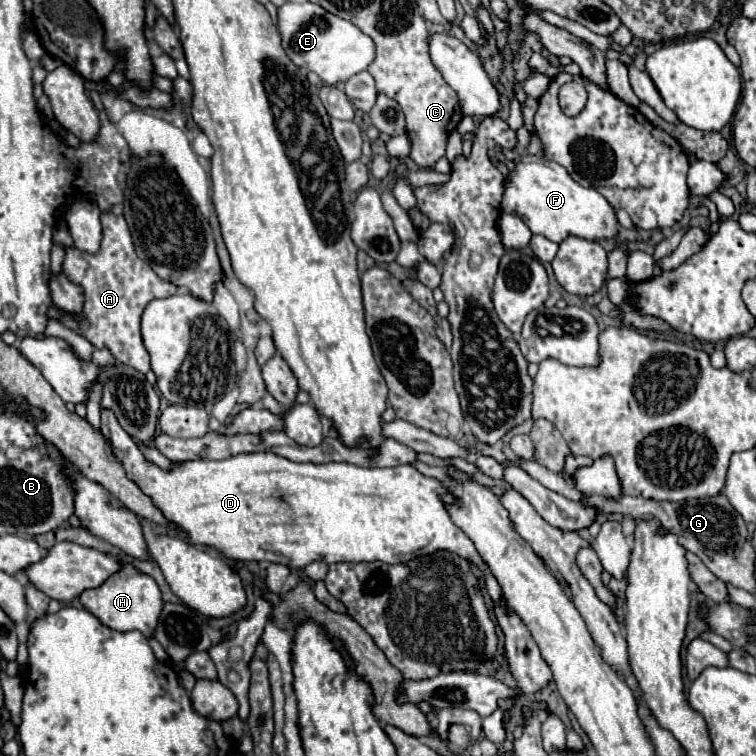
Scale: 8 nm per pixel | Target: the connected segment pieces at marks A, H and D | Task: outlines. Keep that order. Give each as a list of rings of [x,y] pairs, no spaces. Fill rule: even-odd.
[[[114,213],[102,215],[104,239],[102,247],[96,255],[84,253],[80,249],[66,249],[66,259],[62,271],[66,277],[80,287],[84,287],[84,309],[82,321],[74,321],[72,313],[64,313],[62,323],[76,333],[84,335],[96,349],[110,349],[110,353],[124,365],[138,369],[140,373],[150,371],[150,357],[144,349],[140,335],[140,317],[144,307],[152,299],[170,297],[180,291],[180,287],[160,279],[146,261],[140,261],[134,249],[132,235],[128,233],[128,223],[124,217],[116,217]]]
[[[118,559],[118,561],[120,561],[118,573],[108,577],[108,581],[104,581],[96,589],[84,589],[84,593],[80,593],[78,599],[90,613],[94,613],[110,629],[116,629],[116,631],[134,631],[136,629],[144,633],[146,637],[152,637],[162,605],[164,605],[160,589],[150,575],[138,571],[132,563],[124,559]]]
[[[100,409],[102,423],[100,429],[112,445],[116,457],[124,463],[124,469],[140,489],[152,497],[154,505],[164,513],[168,521],[178,525],[190,543],[212,547],[226,559],[234,561],[274,561],[294,569],[302,569],[312,561],[384,561],[384,563],[408,563],[416,555],[430,555],[438,549],[450,549],[460,557],[474,561],[486,575],[486,589],[490,597],[508,607],[502,589],[494,575],[488,571],[486,563],[478,557],[472,541],[450,521],[444,503],[452,503],[454,495],[432,477],[424,477],[412,465],[398,467],[358,467],[348,463],[294,463],[276,453],[246,453],[234,455],[222,461],[186,461],[170,471],[160,469],[148,461],[138,445],[120,429],[112,409]]]

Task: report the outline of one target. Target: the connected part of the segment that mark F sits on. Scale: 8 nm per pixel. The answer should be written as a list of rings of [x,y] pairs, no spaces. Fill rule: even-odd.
[[[522,155],[516,159],[516,169],[510,171],[502,197],[502,211],[518,215],[532,233],[544,235],[554,243],[576,235],[588,241],[614,239],[618,235],[618,217],[614,207],[596,189],[578,185],[562,165],[546,161],[540,155]]]

